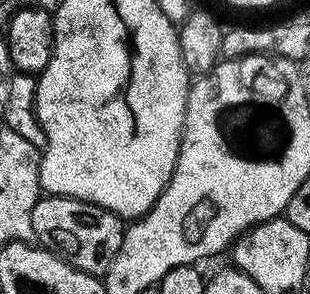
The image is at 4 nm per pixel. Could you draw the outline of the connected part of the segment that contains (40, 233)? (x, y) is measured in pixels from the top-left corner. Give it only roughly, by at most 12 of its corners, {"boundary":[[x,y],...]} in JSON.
{"boundary":[[43,196],[35,242],[86,274],[106,274],[124,219]]}

